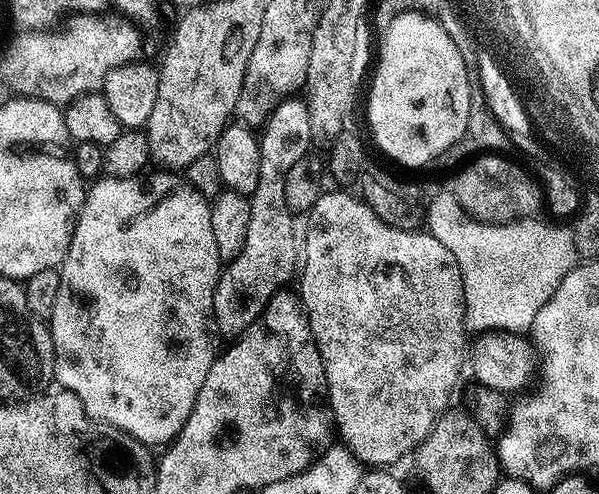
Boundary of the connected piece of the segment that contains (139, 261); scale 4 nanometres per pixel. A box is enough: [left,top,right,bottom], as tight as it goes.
[47,172,223,448]

